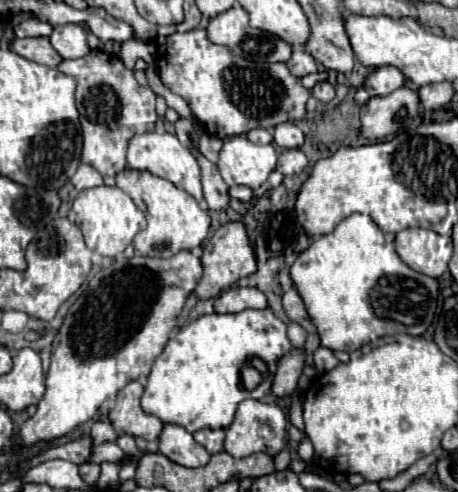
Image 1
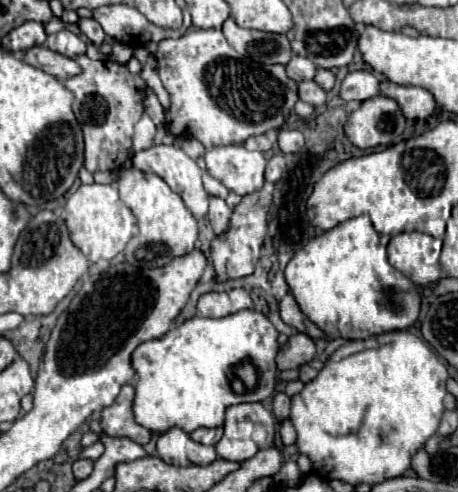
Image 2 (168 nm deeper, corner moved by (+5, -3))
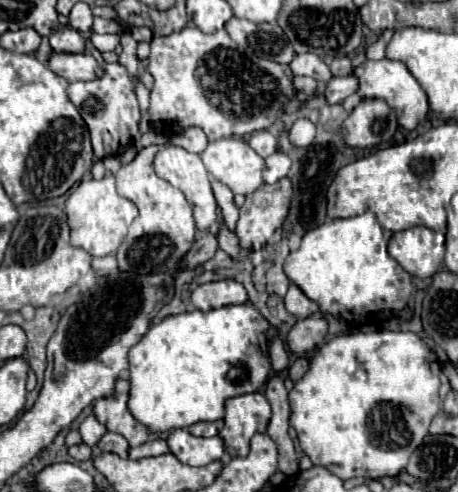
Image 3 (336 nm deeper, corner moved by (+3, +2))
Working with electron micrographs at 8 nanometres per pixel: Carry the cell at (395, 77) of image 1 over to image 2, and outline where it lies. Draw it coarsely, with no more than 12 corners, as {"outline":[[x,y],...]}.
{"outline":[[368,69],[348,73],[340,97],[366,101],[380,93]]}

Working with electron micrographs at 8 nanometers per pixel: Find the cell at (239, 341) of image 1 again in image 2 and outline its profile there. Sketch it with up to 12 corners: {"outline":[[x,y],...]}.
{"outline":[[254,309],[188,319],[132,353],[136,423],[222,427],[274,395]]}

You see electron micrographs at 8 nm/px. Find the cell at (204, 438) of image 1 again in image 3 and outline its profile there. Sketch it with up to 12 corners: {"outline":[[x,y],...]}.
{"outline":[[196,422],[188,428],[194,436],[216,436],[216,422]]}

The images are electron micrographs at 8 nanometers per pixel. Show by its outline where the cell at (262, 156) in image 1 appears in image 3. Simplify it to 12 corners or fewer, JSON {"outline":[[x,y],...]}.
{"outline":[[242,138],[208,142],[200,158],[234,194],[264,184],[264,158]]}

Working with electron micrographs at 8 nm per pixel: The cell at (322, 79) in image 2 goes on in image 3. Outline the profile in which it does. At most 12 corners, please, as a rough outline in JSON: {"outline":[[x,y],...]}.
{"outline":[[348,56],[334,58],[330,70],[334,76],[352,74]]}

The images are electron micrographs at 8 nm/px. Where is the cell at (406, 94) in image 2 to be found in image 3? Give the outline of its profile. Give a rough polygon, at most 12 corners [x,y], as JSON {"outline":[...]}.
{"outline":[[382,58],[354,68],[358,96],[386,100],[402,128],[428,114],[406,64]]}

